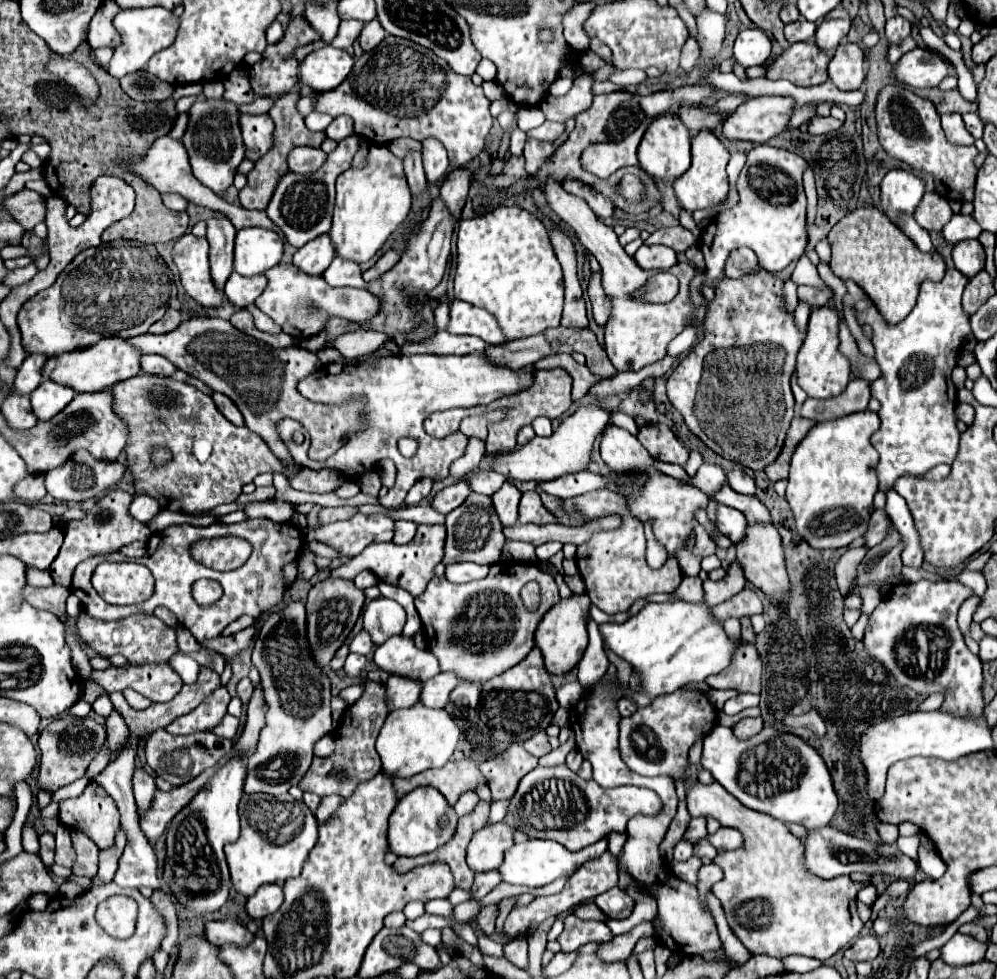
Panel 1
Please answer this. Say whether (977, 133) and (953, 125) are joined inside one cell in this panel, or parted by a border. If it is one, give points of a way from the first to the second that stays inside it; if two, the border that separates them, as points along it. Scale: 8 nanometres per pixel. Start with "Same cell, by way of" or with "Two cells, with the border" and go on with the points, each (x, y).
Two cells, with the border (961, 114), (967, 131), (969, 131), (969, 133), (975, 138), (975, 140)

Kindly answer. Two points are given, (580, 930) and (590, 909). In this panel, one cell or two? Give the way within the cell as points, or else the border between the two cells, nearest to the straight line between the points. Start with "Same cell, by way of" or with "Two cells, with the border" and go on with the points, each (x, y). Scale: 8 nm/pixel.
Two cells, with the border (573, 912), (574, 915), (577, 915), (580, 919), (583, 920), (606, 922)

